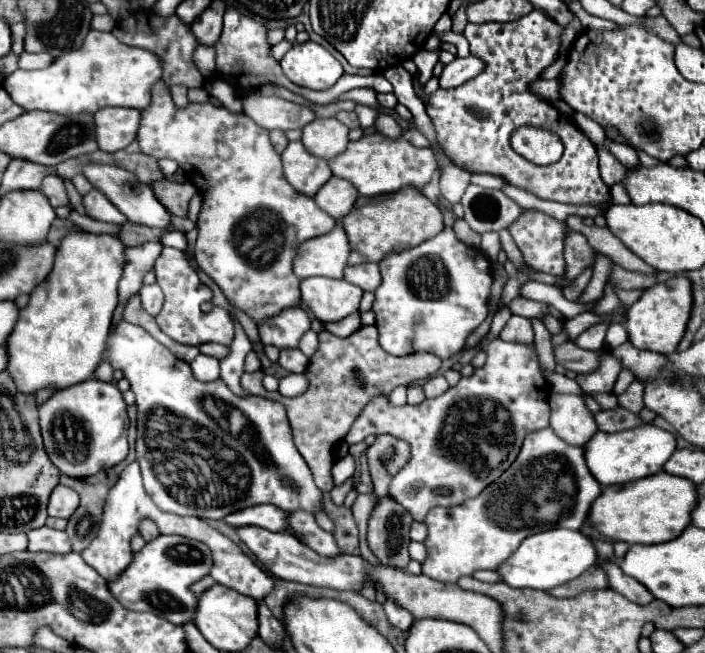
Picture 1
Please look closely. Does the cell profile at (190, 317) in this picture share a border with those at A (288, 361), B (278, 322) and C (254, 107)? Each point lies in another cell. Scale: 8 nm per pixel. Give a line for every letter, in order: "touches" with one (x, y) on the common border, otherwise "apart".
A: apart
B: apart
C: apart

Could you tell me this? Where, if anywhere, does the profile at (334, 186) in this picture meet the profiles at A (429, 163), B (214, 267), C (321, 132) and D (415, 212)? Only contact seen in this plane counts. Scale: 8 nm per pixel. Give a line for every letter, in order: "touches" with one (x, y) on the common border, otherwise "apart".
A: touches (350, 181)
B: touches (324, 210)
C: apart
D: touches (350, 210)

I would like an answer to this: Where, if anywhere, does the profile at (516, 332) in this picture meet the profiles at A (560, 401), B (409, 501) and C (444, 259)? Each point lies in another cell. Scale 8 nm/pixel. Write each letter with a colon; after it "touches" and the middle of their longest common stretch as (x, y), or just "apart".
A: apart
B: touches (514, 342)
C: apart

